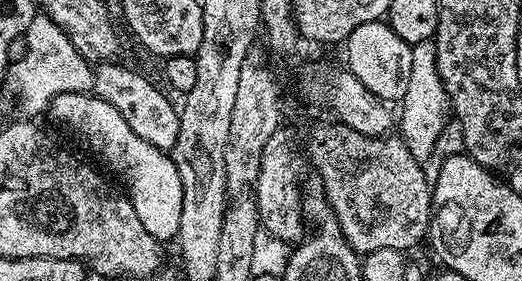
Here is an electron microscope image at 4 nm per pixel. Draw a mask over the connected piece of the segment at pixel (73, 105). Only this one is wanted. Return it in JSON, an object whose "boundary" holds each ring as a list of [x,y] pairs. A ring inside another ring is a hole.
{"boundary":[[[62,92],[54,96],[50,114],[66,129],[84,138],[85,144],[104,161],[103,169],[109,175],[120,174],[124,181],[123,193],[127,194],[130,204],[134,204],[134,212],[138,212],[138,220],[142,220],[150,236],[164,244],[167,238],[175,239],[179,235],[182,224],[182,180],[178,176],[178,168],[165,151],[154,148],[154,144],[148,144],[142,140],[142,136],[136,135],[130,129],[130,124],[118,116],[118,108],[114,108],[114,104],[106,104],[106,100],[88,92]]]}

